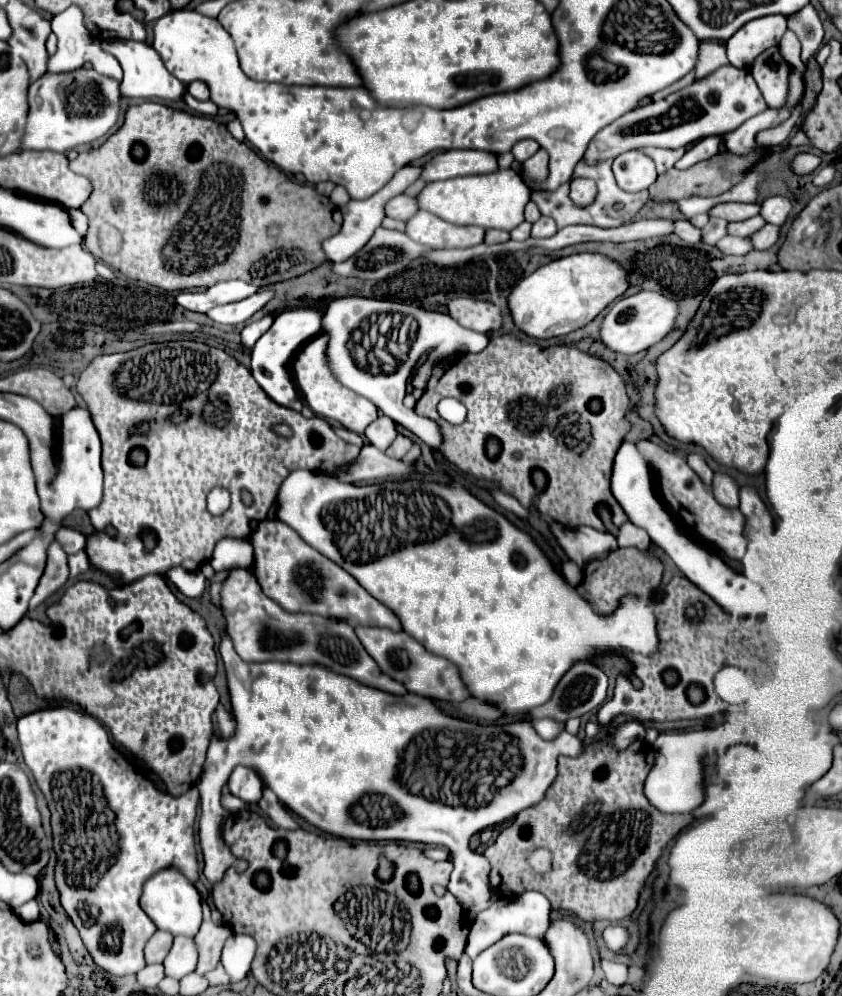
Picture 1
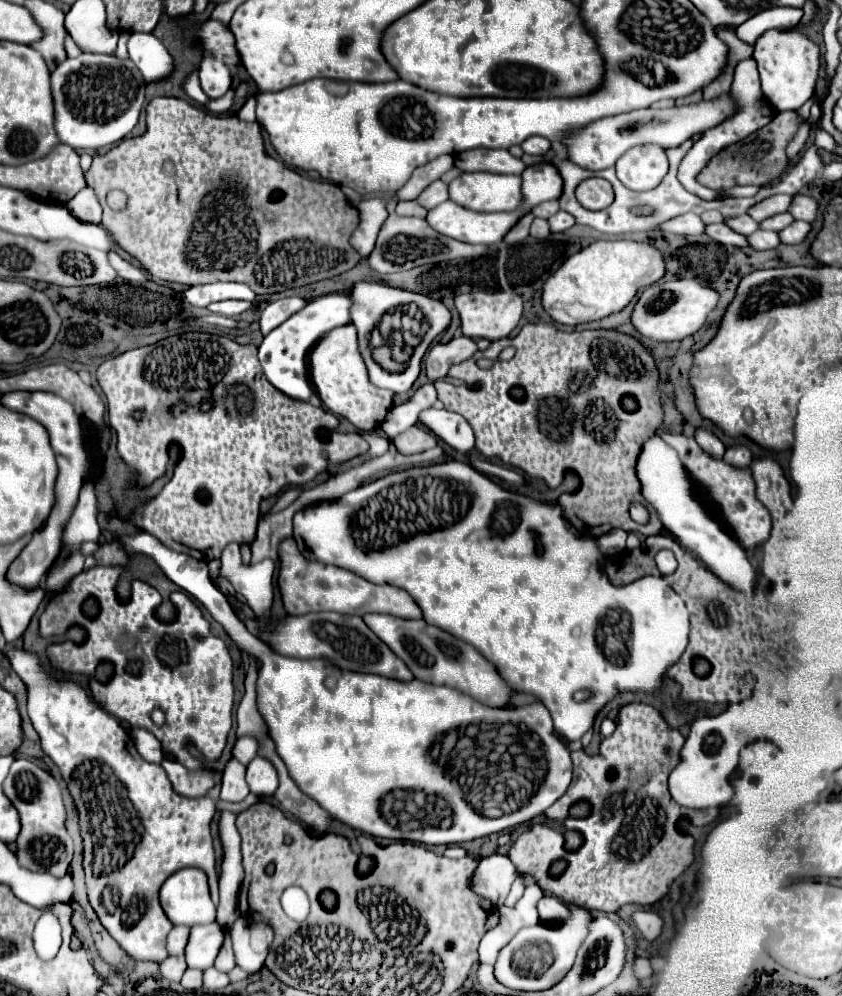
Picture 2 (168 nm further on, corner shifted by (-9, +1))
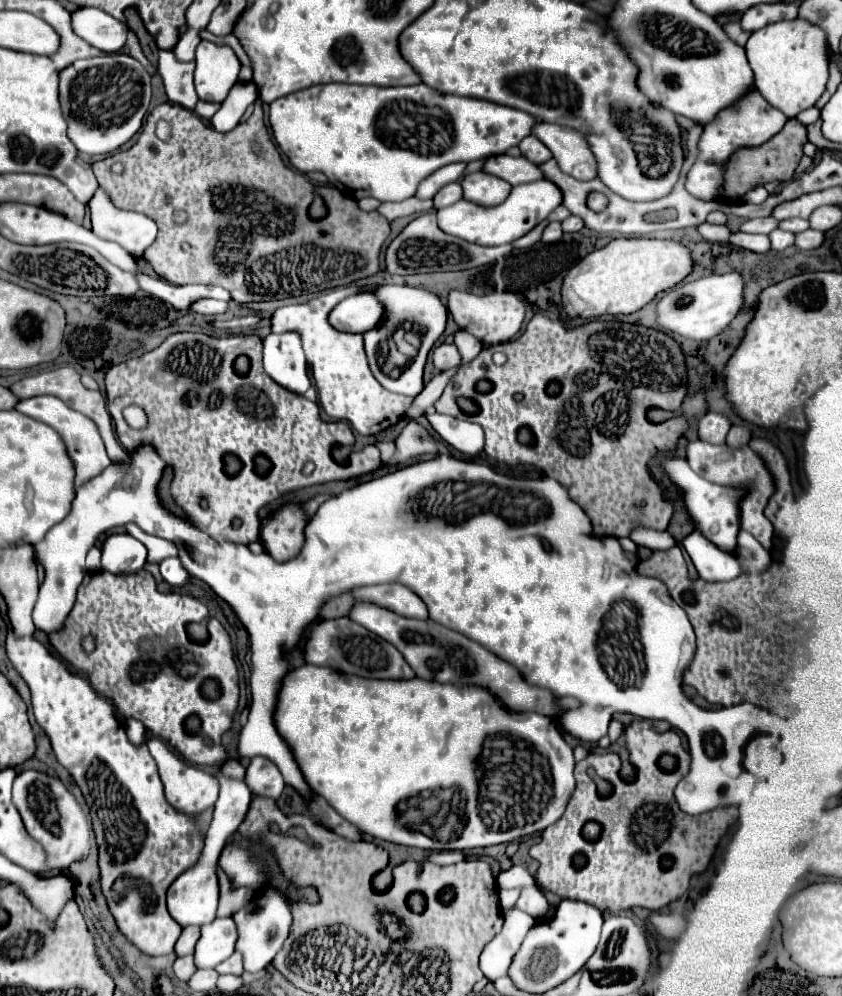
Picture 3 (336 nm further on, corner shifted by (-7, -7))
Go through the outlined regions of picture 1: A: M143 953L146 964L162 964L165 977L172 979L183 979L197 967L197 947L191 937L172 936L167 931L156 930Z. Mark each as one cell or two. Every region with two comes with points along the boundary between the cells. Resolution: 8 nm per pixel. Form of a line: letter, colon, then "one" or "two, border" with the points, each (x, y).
A: two, border (174, 936), (169, 950), (162, 963)

